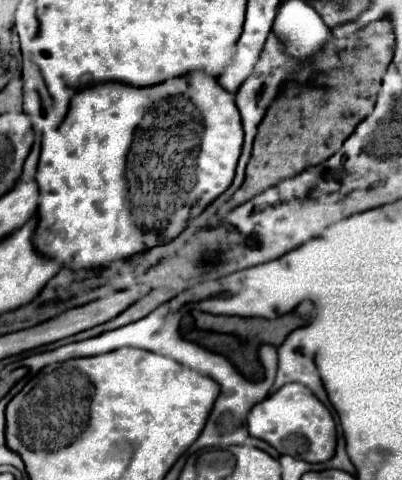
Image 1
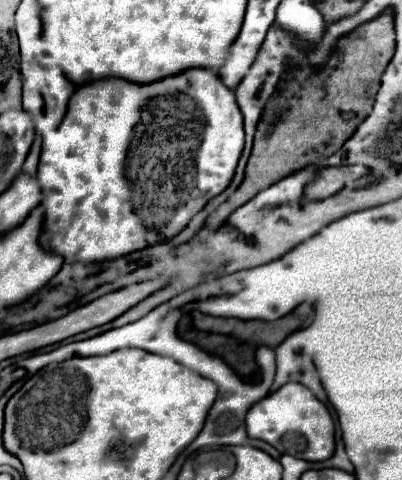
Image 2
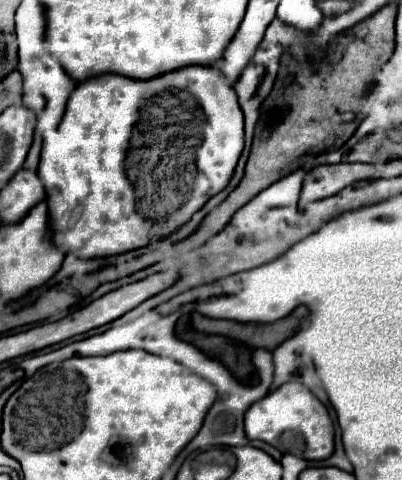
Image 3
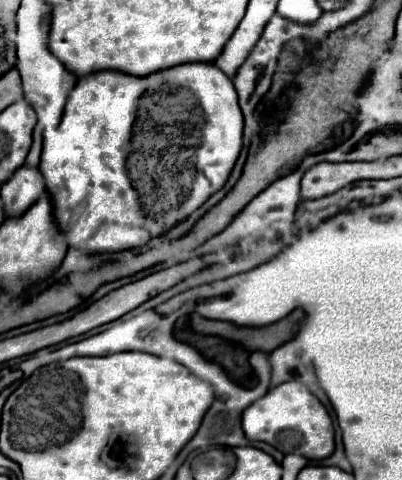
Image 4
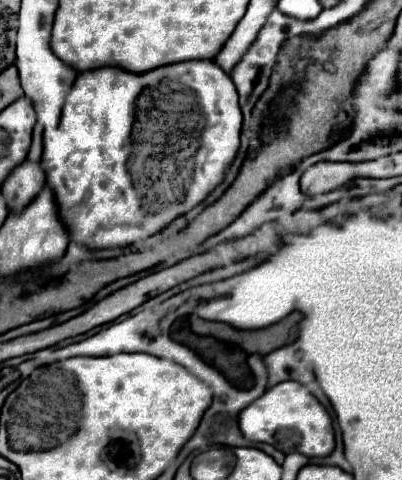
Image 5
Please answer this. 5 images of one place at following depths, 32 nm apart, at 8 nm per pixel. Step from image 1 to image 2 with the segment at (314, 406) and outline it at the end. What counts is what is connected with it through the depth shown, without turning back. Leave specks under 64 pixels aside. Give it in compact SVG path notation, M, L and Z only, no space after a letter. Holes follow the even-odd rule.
M288 382L256 402L246 414L246 432L250 438L272 444L280 454L308 462L322 462L334 454L334 420L328 408L300 382Z

